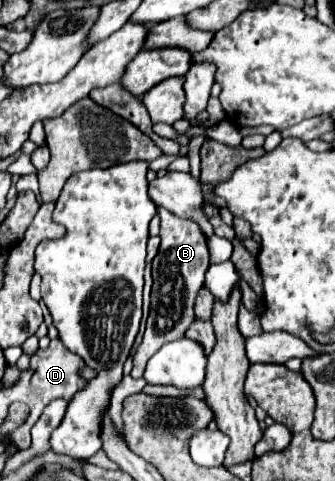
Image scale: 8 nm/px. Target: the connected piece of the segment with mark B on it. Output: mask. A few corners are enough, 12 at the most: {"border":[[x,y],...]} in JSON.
{"border":[[158,208],[160,250],[132,376],[194,322],[210,266],[194,220]]}

